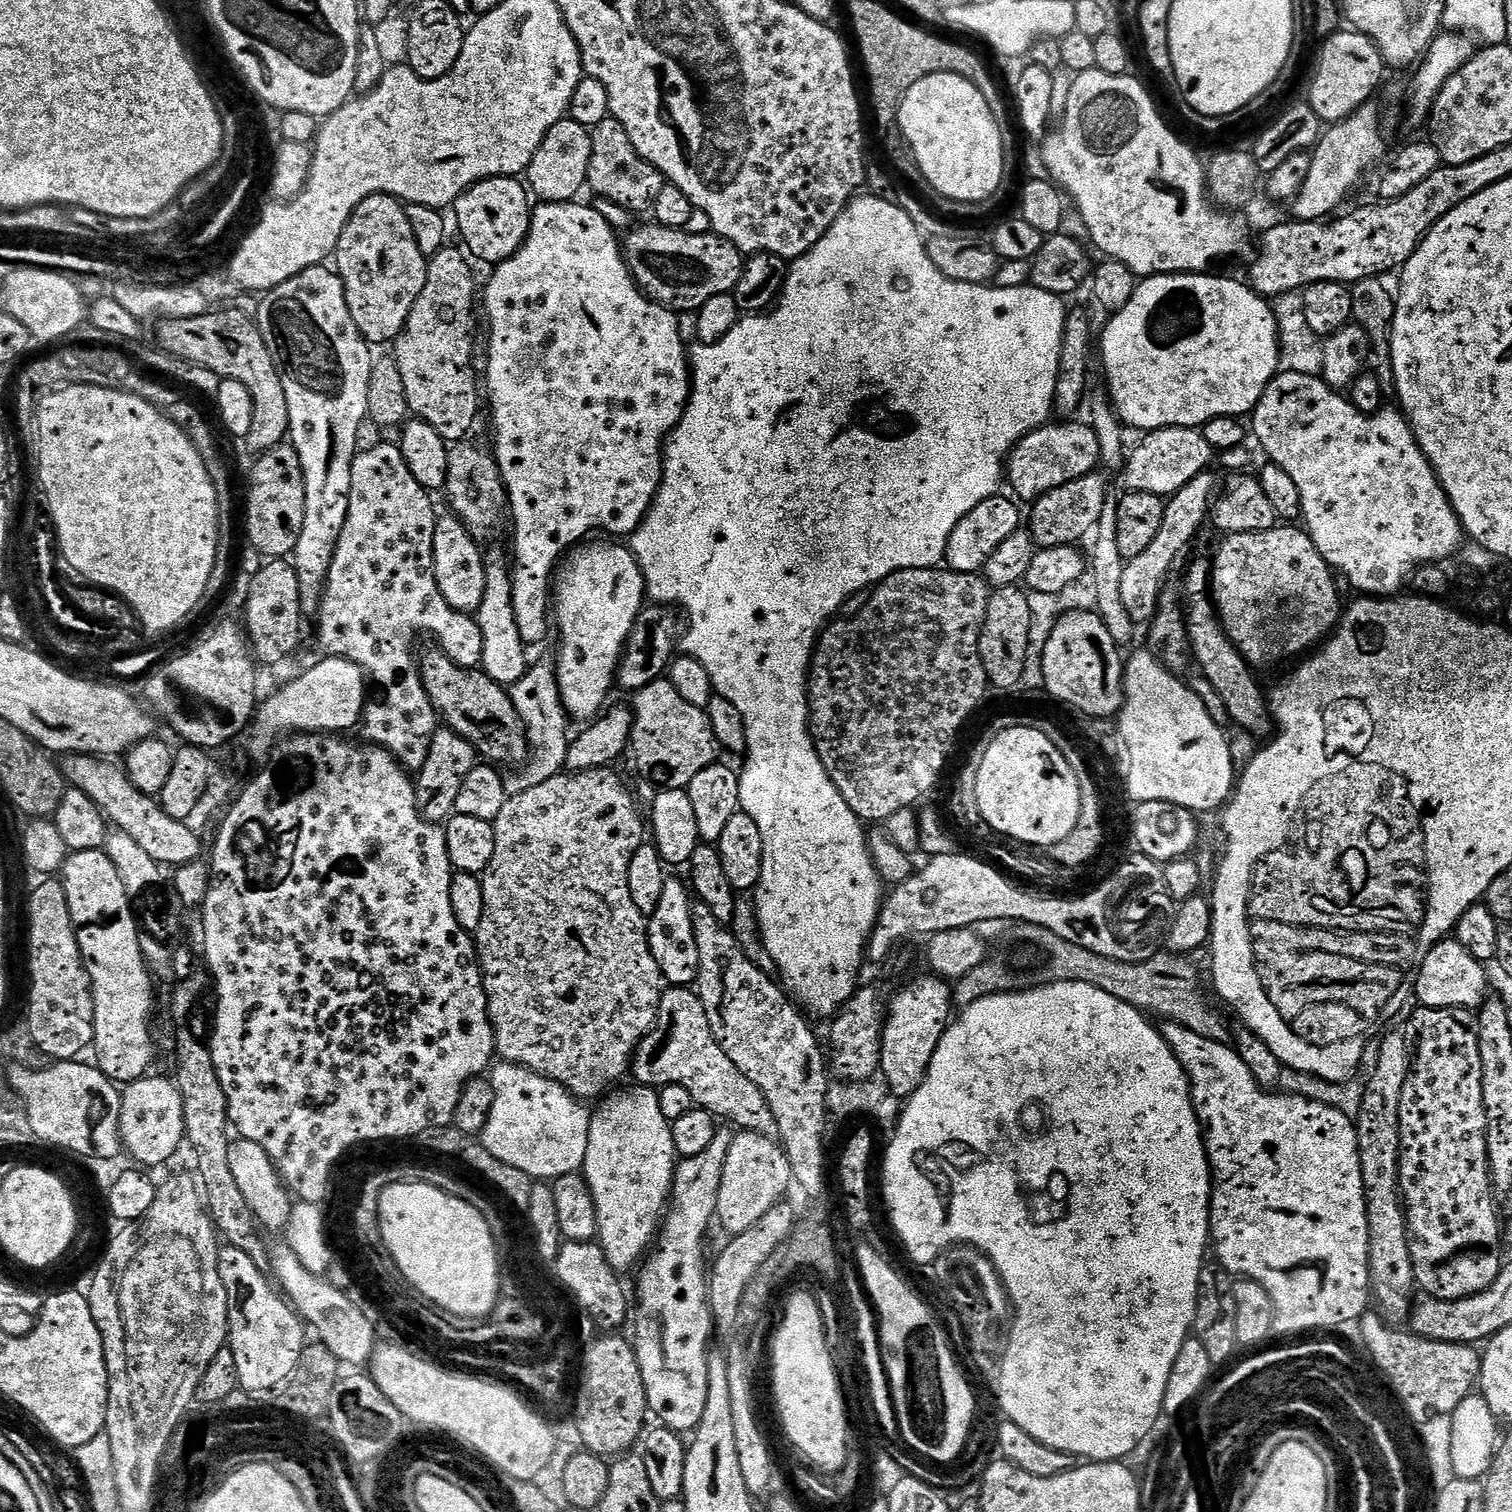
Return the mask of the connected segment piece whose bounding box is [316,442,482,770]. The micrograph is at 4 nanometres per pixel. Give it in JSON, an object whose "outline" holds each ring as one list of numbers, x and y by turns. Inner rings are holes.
{"outline":[[381,442,374,443,373,448,357,451,354,462,352,463,352,477,350,478,350,510,346,514,346,526,342,526,342,538,338,538,338,546,334,550,334,562,330,564,330,574,328,581,324,583,324,595,320,598,320,611,318,621,320,620,320,629,316,636,320,639,320,648,325,657,337,656,343,660,354,662,366,673,370,681,370,692,376,695,376,700,369,699,364,706,364,715,362,717,362,729,364,728,363,739,367,743,374,744,378,748,384,748,392,756,395,756,405,768,409,770,419,770,426,762,427,755,430,754,431,740,434,738,438,729,438,717,436,708,430,702,430,698,424,689,424,683,420,677,420,661,418,652,412,647,416,644,416,635,419,632,429,632,436,636,435,643,444,651,449,658,456,664,461,664,463,668,475,668,480,664,482,658,482,630,480,625,469,613,456,612,442,598,442,590,438,590,438,582,434,578,434,530,438,519,438,511,432,505,429,489,423,488,410,474,410,466,406,466,406,458,402,458,399,447]]}

